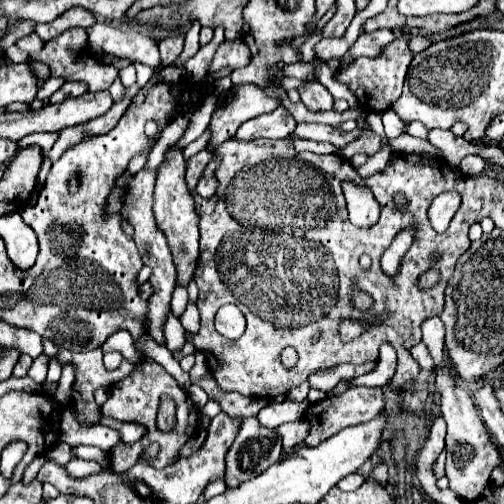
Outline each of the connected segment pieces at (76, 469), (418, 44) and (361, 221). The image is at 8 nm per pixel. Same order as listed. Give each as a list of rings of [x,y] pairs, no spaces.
[[[71,460],[65,468],[67,472],[71,472],[71,476],[89,476],[103,470],[103,466],[95,460]]]
[[[412,36],[409,40],[409,48],[412,53],[417,54],[427,49],[433,43],[434,40],[429,37]]]
[[[343,182],[343,193],[349,206],[349,220],[359,228],[369,228],[379,220],[379,204],[372,192],[363,186]]]

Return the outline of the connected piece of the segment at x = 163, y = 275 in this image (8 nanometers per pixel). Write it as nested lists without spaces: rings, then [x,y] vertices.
[[[143,168],[139,170],[131,180],[129,180],[129,186],[127,186],[127,194],[123,198],[123,206],[121,206],[121,218],[125,218],[135,234],[133,234],[133,240],[139,248],[139,254],[141,254],[141,260],[145,266],[153,268],[153,284],[157,288],[157,292],[151,296],[148,300],[148,323],[149,334],[151,338],[157,342],[157,344],[165,344],[165,336],[163,336],[163,320],[167,320],[167,312],[170,309],[170,302],[173,294],[173,286],[175,286],[175,266],[173,266],[173,260],[171,260],[171,252],[167,248],[167,242],[163,238],[163,232],[157,228],[155,224],[155,216],[153,216],[153,184],[155,184],[155,170],[149,170],[149,168]]]

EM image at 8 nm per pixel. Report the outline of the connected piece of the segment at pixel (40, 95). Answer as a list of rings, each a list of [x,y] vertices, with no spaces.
[[[63,77],[48,78],[43,87],[38,90],[36,98],[40,101],[45,98],[50,98],[50,96],[55,93],[65,82],[66,81]]]

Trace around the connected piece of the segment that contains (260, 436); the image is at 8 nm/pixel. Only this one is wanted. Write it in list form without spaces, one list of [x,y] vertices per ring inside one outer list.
[[[257,416],[245,418],[233,446],[227,452],[225,484],[229,484],[231,476],[239,474],[235,470],[249,468],[247,480],[251,480],[263,474],[271,464],[279,462],[279,458],[281,458],[281,438],[275,434],[275,430],[261,426]]]

